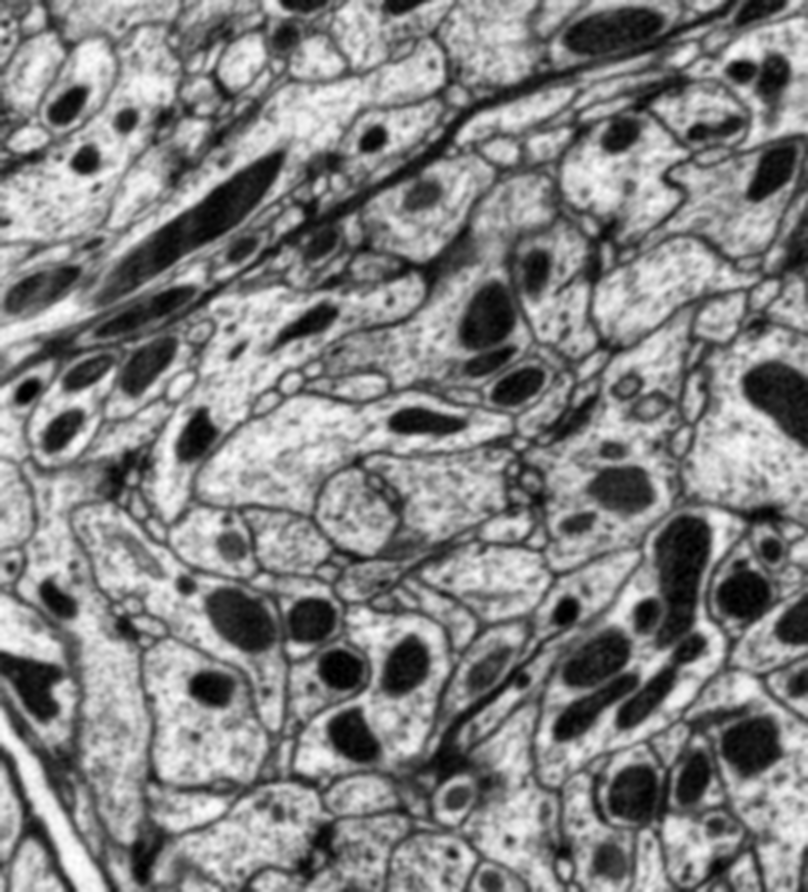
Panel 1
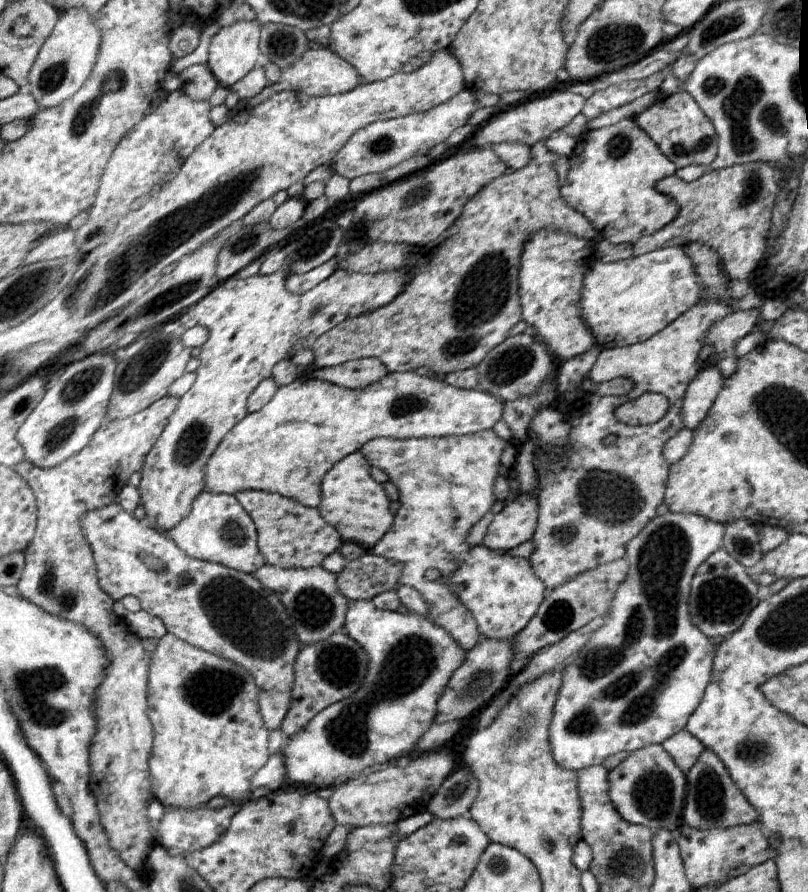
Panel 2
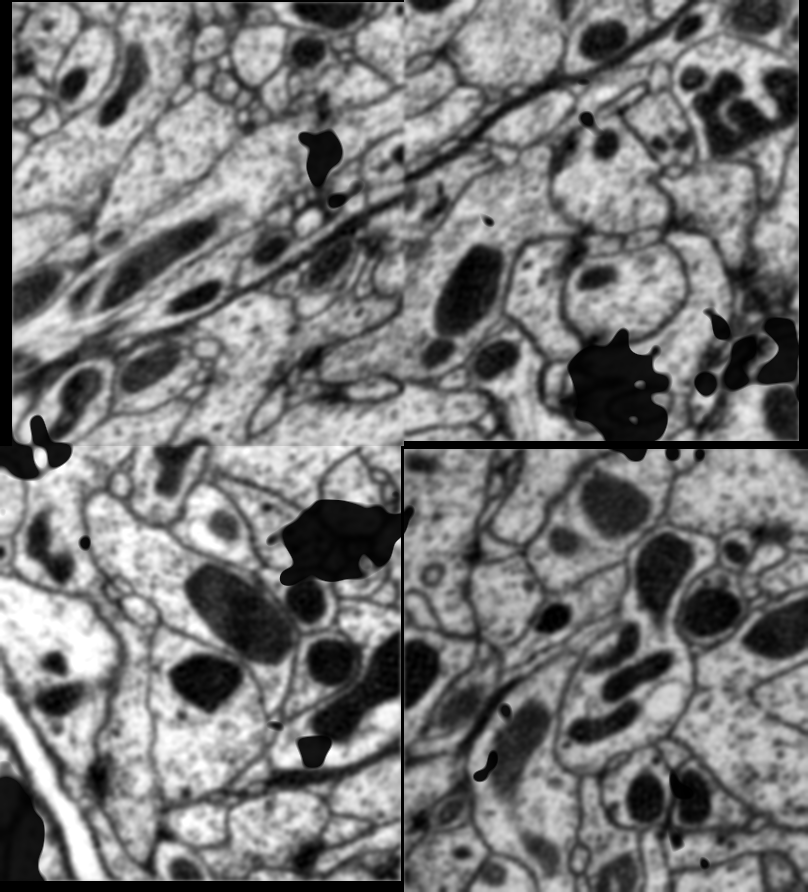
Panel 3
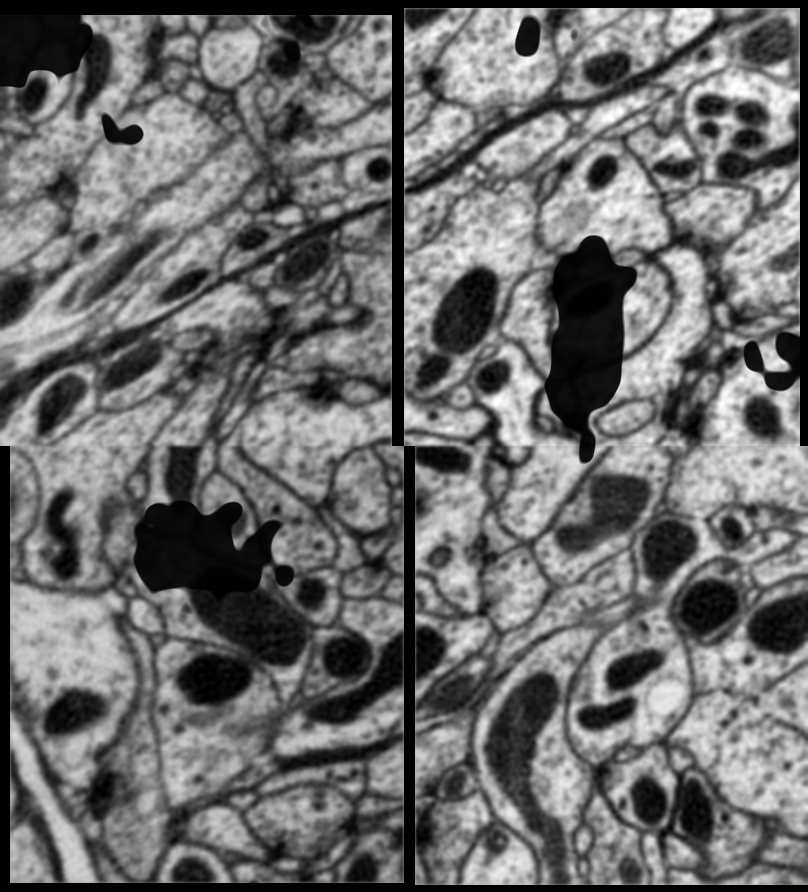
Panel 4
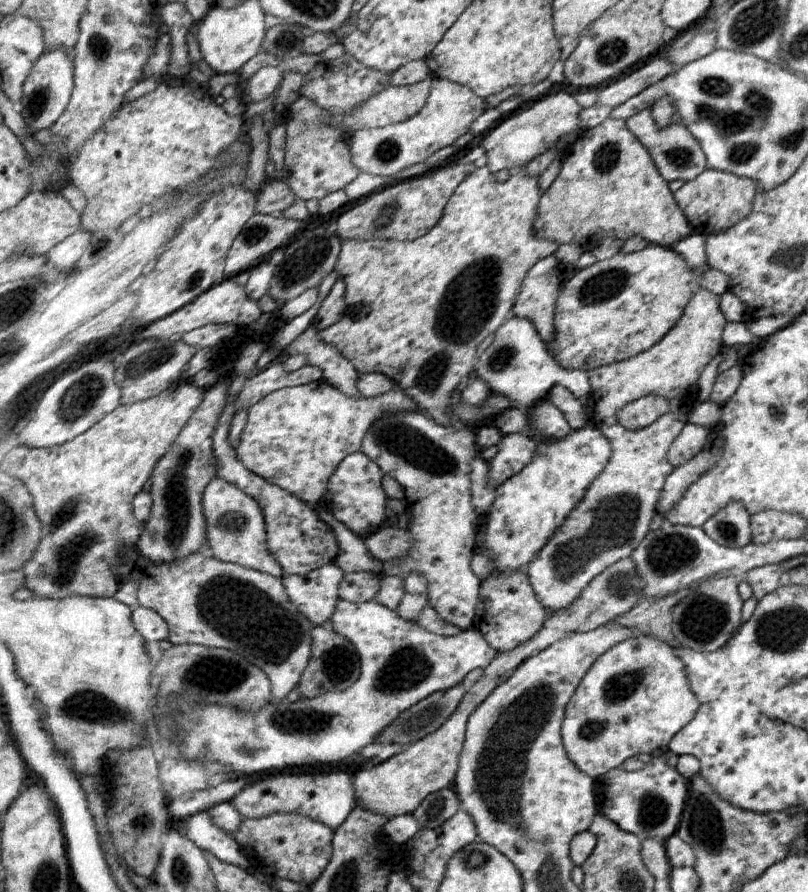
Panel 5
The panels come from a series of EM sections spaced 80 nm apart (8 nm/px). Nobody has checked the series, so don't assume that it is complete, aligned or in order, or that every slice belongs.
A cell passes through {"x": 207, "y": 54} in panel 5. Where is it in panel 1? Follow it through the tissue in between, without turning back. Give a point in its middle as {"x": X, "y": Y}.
{"x": 243, "y": 61}

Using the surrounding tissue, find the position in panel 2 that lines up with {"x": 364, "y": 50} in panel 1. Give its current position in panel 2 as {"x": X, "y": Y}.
{"x": 372, "y": 61}

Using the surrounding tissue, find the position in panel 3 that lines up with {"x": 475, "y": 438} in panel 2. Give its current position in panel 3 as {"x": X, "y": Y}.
{"x": 463, "y": 433}

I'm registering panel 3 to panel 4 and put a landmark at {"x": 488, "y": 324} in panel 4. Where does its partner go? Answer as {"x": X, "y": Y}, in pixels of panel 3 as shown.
{"x": 487, "y": 304}

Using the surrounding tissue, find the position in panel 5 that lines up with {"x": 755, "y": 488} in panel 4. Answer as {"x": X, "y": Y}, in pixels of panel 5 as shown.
{"x": 757, "y": 497}

